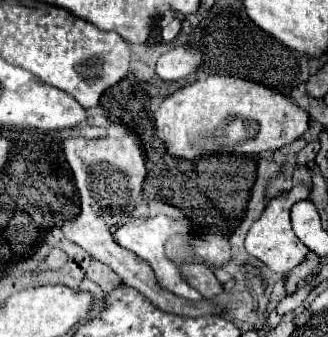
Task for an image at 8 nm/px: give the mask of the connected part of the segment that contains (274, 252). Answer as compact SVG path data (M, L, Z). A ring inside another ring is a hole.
M297 184L293 186L293 190L289 194L283 194L275 200L271 200L271 204L265 208L263 216L251 226L249 234L247 234L247 240L245 240L245 248L251 256L255 256L257 260L261 260L263 264L267 264L273 272L291 272L293 268L297 268L305 258L307 258L307 252L309 248L295 236L295 232L291 230L291 220L289 220L289 210L295 202L299 200L305 200L309 198L311 194L311 186L309 184Z

